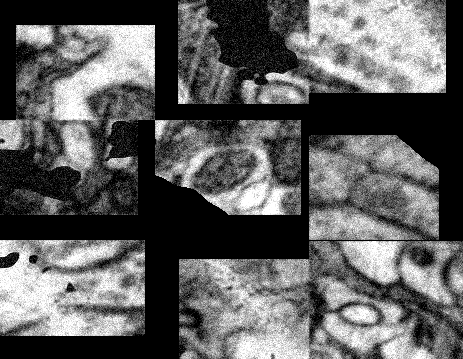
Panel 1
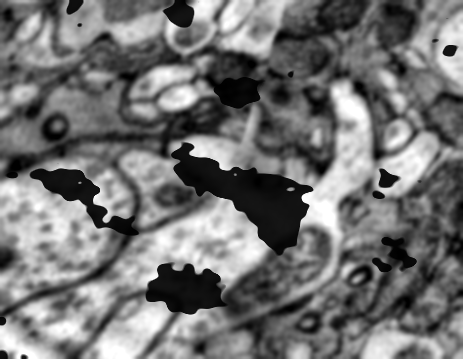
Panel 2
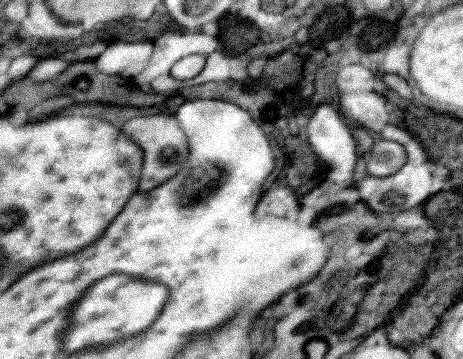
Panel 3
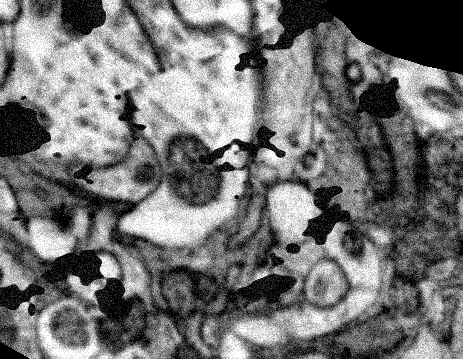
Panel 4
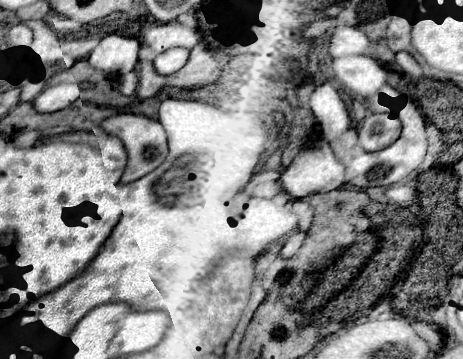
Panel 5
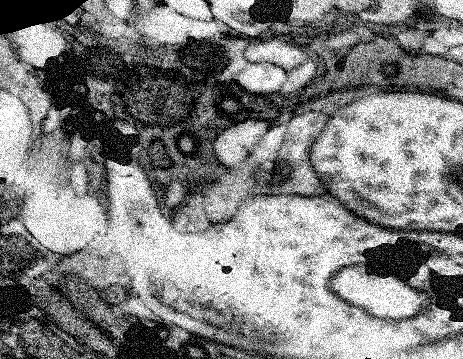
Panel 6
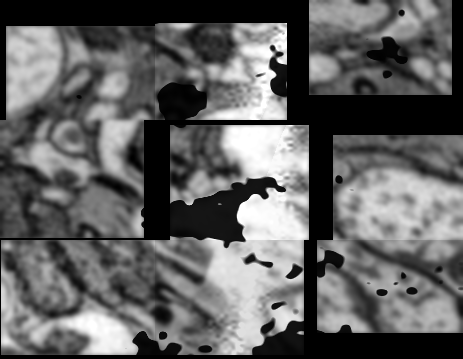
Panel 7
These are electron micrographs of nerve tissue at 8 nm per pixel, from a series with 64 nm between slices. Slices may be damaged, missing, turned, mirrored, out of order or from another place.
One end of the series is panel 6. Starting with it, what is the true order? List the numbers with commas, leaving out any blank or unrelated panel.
6, 2, 7, 3, 1, 5, 4

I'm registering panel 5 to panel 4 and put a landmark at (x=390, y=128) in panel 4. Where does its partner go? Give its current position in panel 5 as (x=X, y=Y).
(x=343, y=298)

